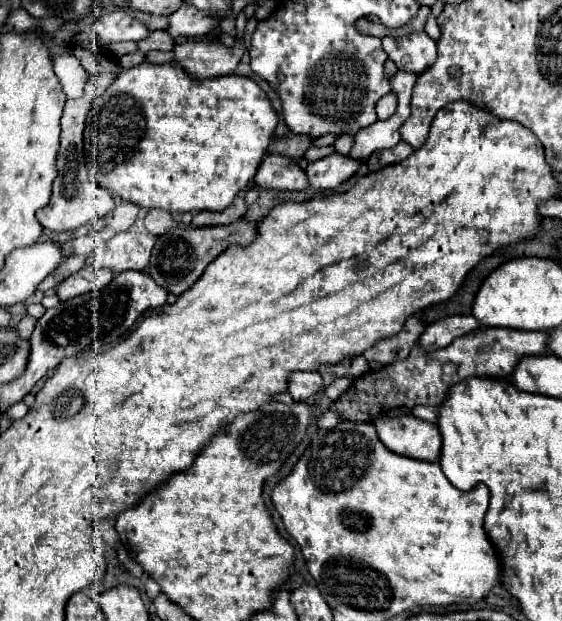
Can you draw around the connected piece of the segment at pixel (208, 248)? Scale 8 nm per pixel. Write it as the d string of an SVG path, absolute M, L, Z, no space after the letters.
M238 222L232 236L228 234L226 228L218 228L218 226L216 228L172 228L156 240L156 246L152 250L152 260L148 266L148 274L152 276L156 284L164 286L168 292L178 296L184 290L188 290L200 278L204 268L216 256L220 256L230 244L248 246L252 244L254 238L256 238L256 226L246 224L246 222Z

